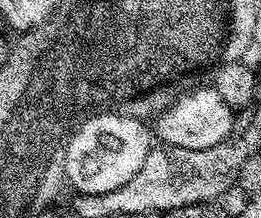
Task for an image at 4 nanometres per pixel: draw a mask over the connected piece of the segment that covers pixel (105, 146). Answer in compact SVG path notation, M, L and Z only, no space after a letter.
M92 114L75 129L71 139L67 141L65 152L66 181L79 194L104 194L113 192L113 188L121 188L125 180L132 178L145 164L145 156L153 149L153 134L146 121L127 118L123 114Z

